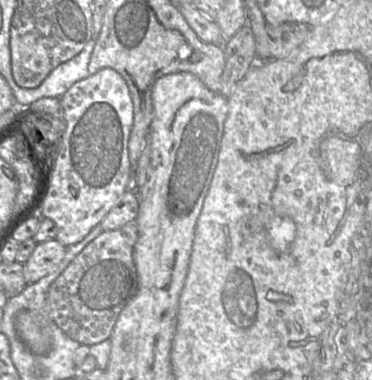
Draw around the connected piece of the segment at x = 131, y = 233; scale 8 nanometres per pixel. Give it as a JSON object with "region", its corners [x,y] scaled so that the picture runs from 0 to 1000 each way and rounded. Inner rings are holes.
{"region":[[[363,584],[312,605],[277,608],[137,747],[126,771],[126,818],[191,892],[245,911],[298,887],[320,826],[360,787],[374,761],[360,687],[368,632],[371,595]]]}

